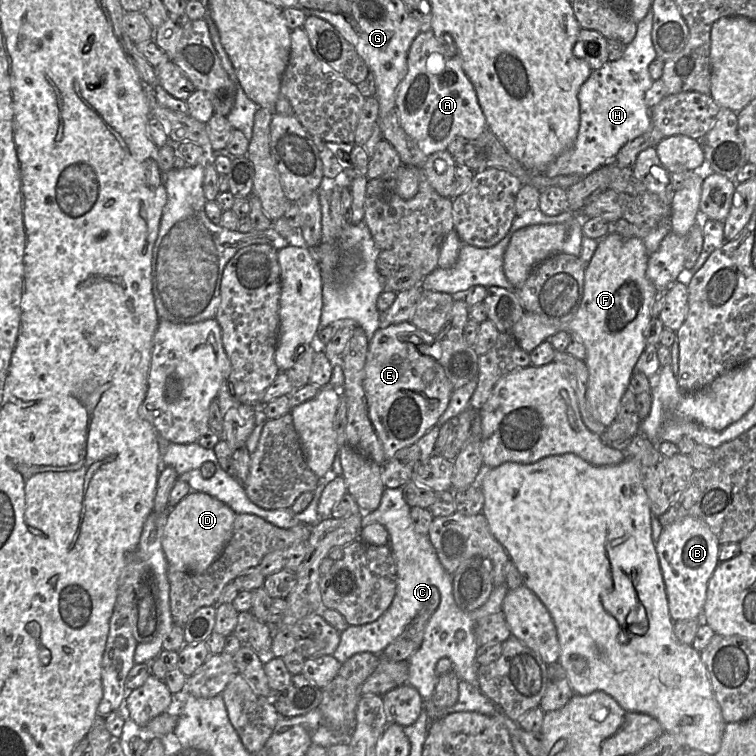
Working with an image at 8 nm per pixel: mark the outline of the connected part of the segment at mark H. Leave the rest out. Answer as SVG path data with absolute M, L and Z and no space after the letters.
M651 5L639 15L635 37L626 45L623 55L616 60L607 60L600 68L593 70L582 84L578 99L580 103L580 125L572 146L547 166L544 173L533 173L555 177L561 175L579 175L585 177L612 160L622 146L638 134L645 132L651 125L649 106L645 94L653 83L649 65L656 56L652 43L653 9Z

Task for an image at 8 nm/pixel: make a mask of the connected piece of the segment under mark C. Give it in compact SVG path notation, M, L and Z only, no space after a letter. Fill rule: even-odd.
M385 488L378 508L363 514L362 528L371 523L380 523L388 532L388 545L397 568L396 593L391 605L376 621L349 626L341 632L341 640L333 656L341 664L363 652L391 661L407 661L407 683L416 688L424 700L429 700L438 682L436 664L441 658L451 660L452 671L459 680L478 688L480 664L476 654L479 643L474 635L474 627L481 618L502 611L502 603L509 589L506 583L496 586L484 605L472 612L462 611L453 597L452 575L443 568L429 536L415 531L410 509L403 498L402 488Z

